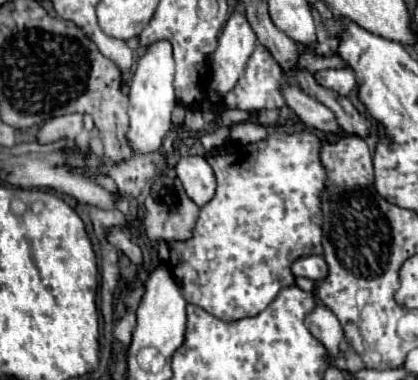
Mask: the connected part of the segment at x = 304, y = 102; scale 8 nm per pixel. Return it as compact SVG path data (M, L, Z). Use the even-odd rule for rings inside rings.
M287 86L281 90L283 92L283 98L287 102L287 106L303 120L307 122L309 126L321 130L323 134L343 134L343 130L339 128L339 122L335 120L335 114L319 104L317 100L311 100L311 96L307 96L301 88L293 88L293 86Z

